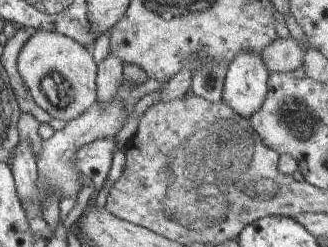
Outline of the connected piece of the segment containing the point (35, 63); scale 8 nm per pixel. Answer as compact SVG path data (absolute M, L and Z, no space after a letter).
M38 30L17 57L17 70L34 101L56 119L69 122L97 103L97 64L90 48L60 32Z

